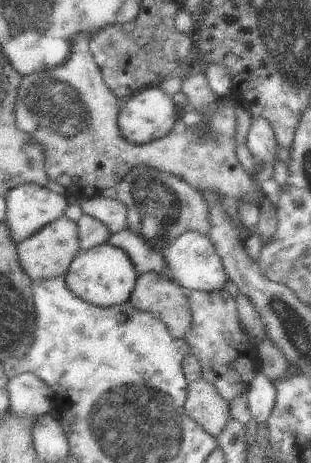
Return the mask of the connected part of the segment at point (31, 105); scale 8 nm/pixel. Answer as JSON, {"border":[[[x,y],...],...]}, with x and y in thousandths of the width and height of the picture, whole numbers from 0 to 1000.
{"border":[[[283,69],[241,76],[222,130],[183,147],[132,153],[125,160],[106,158],[106,164],[87,162],[58,212],[58,266],[74,281],[113,292],[145,315],[161,389],[193,393],[209,406],[228,406],[244,397],[260,408],[293,393],[305,397],[325,389],[322,415],[328,415],[331,406],[357,406],[357,402],[376,406],[450,359],[482,359],[588,382],[588,389],[646,415],[698,417],[733,436],[768,441],[775,434],[794,434],[833,445],[846,441],[855,425],[846,406],[794,371],[794,363],[781,359],[781,350],[768,346],[768,333],[762,333],[768,259],[762,259],[762,238],[756,238],[762,220],[743,203],[723,210],[720,229],[682,263],[685,285],[666,287],[643,268],[640,272],[601,272],[595,259],[576,257],[559,281],[534,296],[469,313],[421,311],[421,305],[395,294],[386,270],[399,218],[344,181],[341,164],[296,110],[296,80],[299,73]]]}

